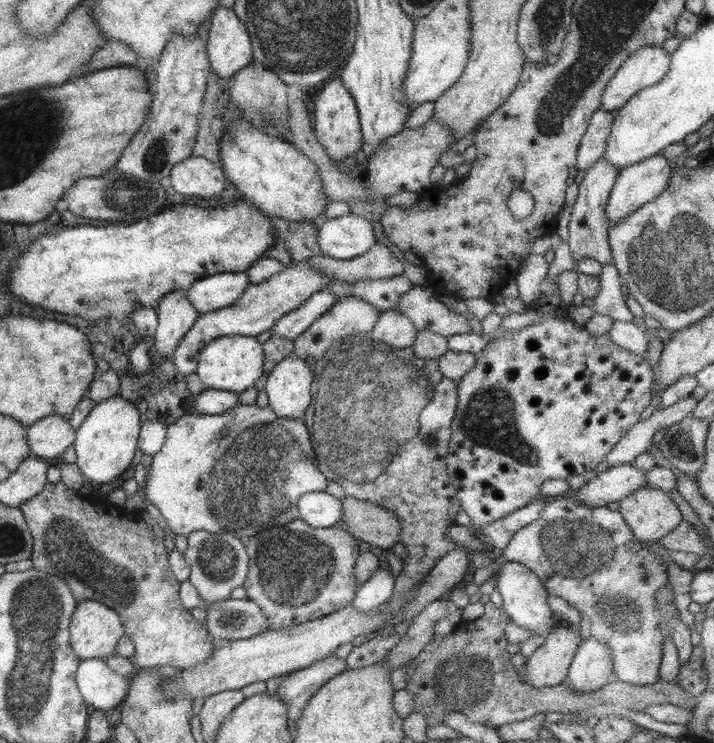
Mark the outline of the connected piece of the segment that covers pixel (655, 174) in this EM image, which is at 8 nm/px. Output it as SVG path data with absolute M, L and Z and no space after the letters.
M662 152L623 168L618 173L607 202L606 216L609 218L609 226L626 218L631 212L642 207L643 204L652 202L657 196L660 196L660 193L664 192L665 188L668 188L672 173L673 166L662 155Z

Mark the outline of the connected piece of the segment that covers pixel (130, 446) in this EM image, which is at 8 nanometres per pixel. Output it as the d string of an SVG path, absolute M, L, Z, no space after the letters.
M120 395L96 403L80 428L76 429L73 445L77 454L75 463L80 472L92 483L112 482L114 478L118 478L131 467L136 456L142 425L139 408Z

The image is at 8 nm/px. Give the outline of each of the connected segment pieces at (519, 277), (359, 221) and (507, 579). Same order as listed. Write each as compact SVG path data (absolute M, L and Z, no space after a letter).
M529 254L522 267L513 277L517 283L519 298L532 307L540 299L540 284L548 277L549 265L543 255Z
M352 213L331 218L319 226L320 252L336 260L362 256L378 242L372 220Z
M505 562L499 568L497 589L503 599L503 609L512 617L513 623L535 631L534 635L544 635L560 624L559 617L549 607L549 592L544 588L540 578L525 564Z

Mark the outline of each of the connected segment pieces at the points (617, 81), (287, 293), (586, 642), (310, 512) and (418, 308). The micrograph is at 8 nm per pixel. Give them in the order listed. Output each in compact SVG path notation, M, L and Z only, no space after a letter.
M644 46L628 57L609 80L602 95L601 108L622 108L642 89L658 84L668 74L671 54L660 46Z
M301 261L290 265L290 267L285 267L283 272L272 276L272 279L264 283L251 283L250 287L244 291L244 295L234 304L200 315L192 328L186 332L186 336L180 339L172 356L178 372L185 375L194 373L201 350L214 339L234 335L256 337L267 330L271 330L282 316L296 310L312 294L324 291L324 288L332 281L334 279L324 275L324 272L316 271L306 261Z
M596 637L583 639L567 674L573 691L591 693L614 679L611 648Z
M326 491L306 492L297 502L298 518L312 528L336 527L343 520L343 499Z
M414 285L402 296L394 310L402 316L408 316L418 331L431 331L446 338L472 333L468 319L444 305L437 298L434 289L428 285Z

